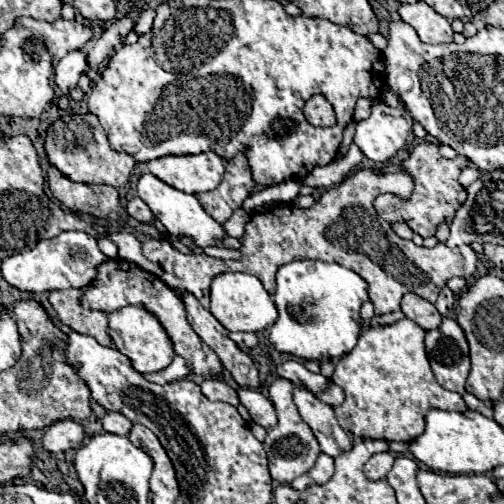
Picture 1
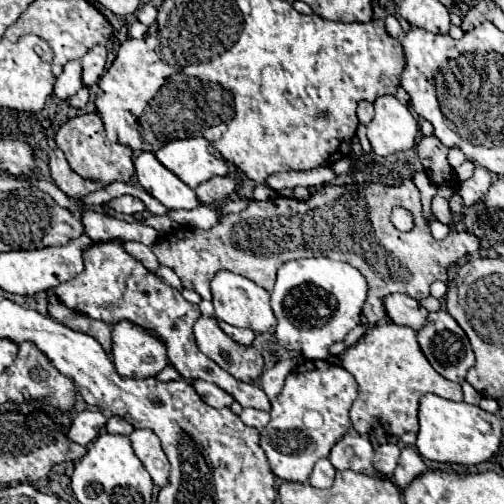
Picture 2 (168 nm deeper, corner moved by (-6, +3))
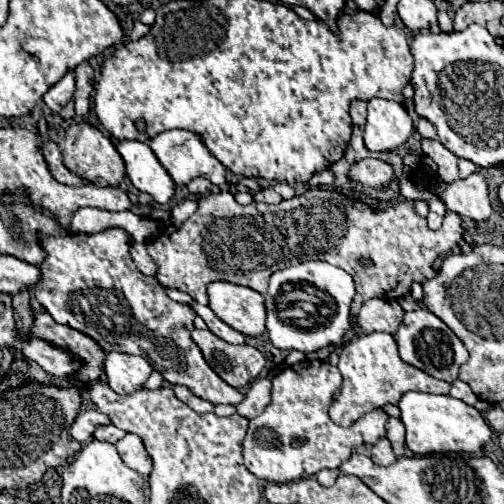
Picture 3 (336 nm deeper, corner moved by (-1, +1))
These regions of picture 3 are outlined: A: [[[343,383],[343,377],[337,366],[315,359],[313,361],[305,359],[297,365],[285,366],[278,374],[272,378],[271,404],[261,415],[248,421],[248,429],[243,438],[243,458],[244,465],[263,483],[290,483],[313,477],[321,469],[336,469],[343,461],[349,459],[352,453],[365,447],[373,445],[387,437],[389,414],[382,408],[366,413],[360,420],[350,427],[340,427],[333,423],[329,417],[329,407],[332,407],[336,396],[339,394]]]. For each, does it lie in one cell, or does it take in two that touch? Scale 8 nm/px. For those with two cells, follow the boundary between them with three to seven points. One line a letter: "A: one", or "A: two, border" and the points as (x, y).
A: one

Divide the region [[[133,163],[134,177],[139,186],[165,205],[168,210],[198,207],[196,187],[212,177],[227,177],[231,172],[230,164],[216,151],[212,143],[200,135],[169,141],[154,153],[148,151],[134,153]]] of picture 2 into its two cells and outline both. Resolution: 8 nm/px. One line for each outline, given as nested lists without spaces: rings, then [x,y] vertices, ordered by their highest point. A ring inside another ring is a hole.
[[[200,135],[169,141],[154,156],[193,190],[212,177],[227,177],[231,172],[230,164]]]
[[[148,151],[134,153],[133,163],[134,177],[139,186],[165,205],[168,210],[198,207],[199,199],[195,190],[166,169],[154,153]]]

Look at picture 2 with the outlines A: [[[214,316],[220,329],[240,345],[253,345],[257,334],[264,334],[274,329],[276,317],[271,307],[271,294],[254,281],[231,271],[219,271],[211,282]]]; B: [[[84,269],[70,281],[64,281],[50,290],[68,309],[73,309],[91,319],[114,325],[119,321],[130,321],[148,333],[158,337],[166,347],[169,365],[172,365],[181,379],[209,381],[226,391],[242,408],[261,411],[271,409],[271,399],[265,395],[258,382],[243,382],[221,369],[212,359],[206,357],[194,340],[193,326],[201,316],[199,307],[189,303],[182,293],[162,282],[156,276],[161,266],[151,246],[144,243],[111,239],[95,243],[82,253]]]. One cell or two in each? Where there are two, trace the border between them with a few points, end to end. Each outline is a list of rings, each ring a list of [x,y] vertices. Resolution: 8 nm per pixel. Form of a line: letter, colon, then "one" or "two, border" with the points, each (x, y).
A: two, border (219, 322), (223, 320), (233, 326), (249, 328), (255, 335)
B: two, border (123, 242), (123, 248), (154, 274)

